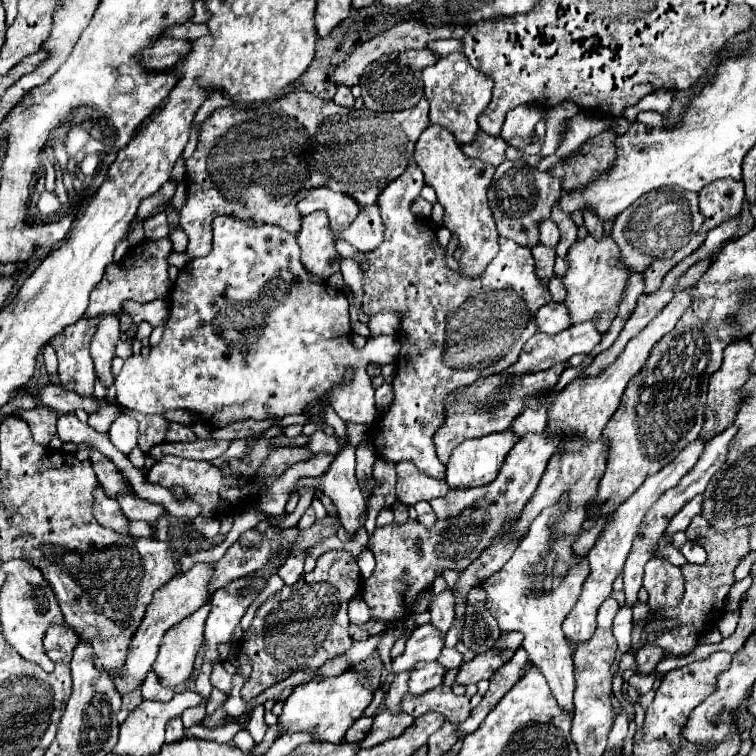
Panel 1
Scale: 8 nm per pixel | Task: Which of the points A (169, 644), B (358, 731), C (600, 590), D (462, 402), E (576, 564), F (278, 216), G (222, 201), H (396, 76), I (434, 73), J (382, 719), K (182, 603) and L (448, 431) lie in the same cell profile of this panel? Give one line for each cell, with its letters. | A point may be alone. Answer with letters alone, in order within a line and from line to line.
A
B
C
D L
E
F G
H
I
J
K

